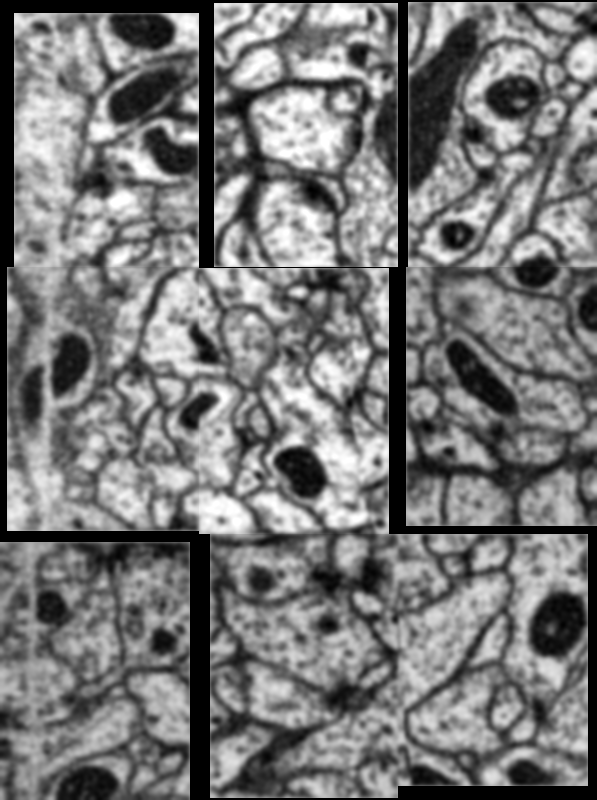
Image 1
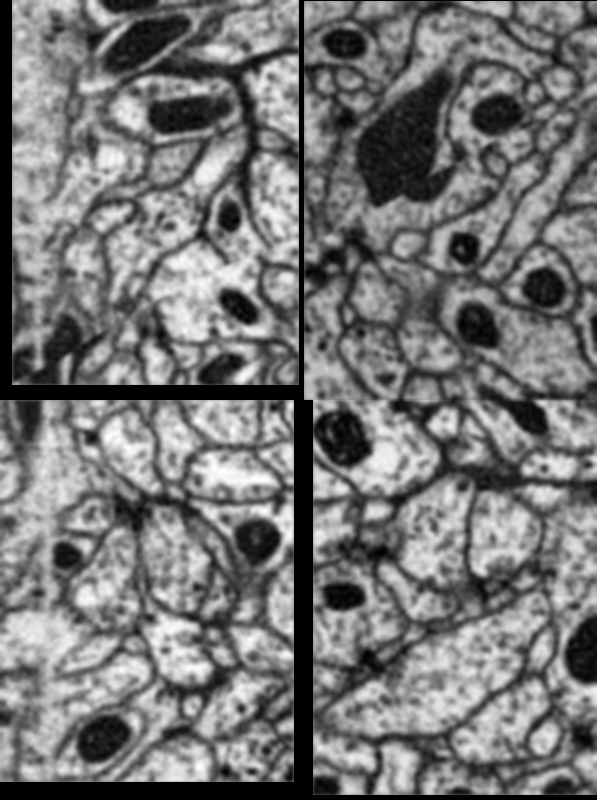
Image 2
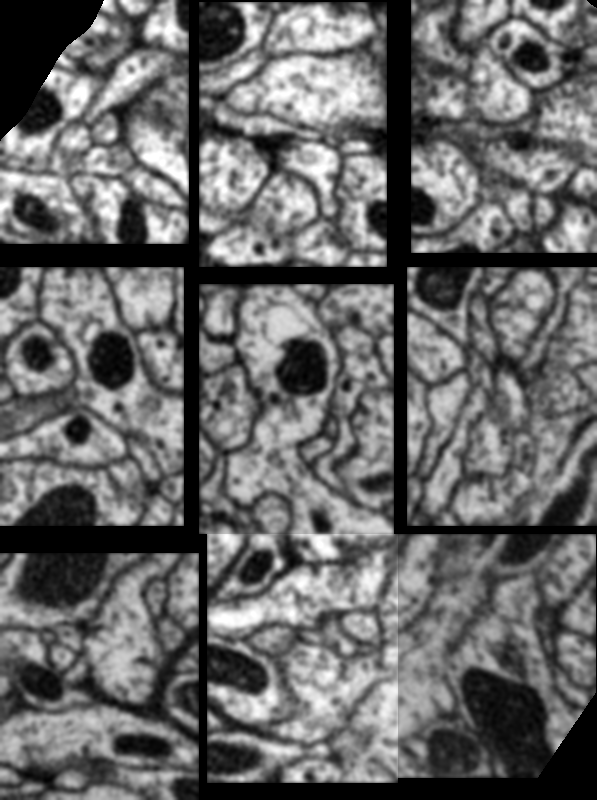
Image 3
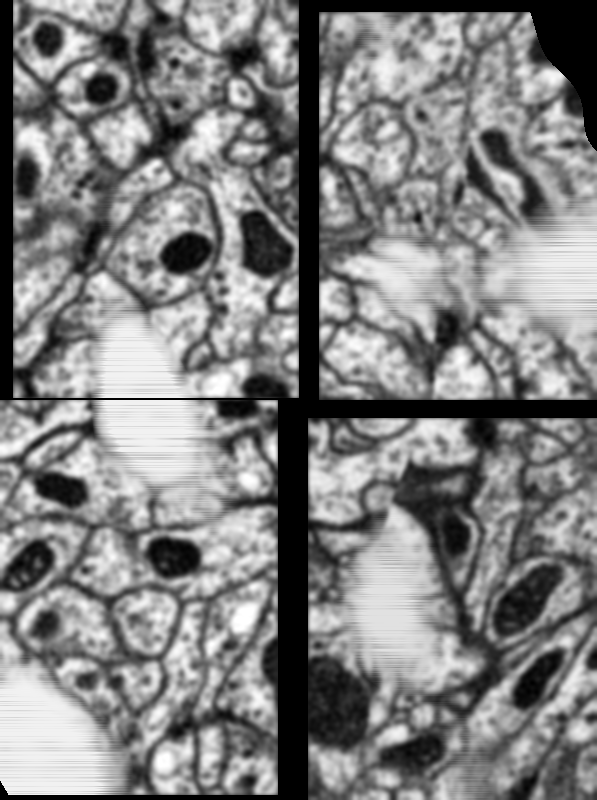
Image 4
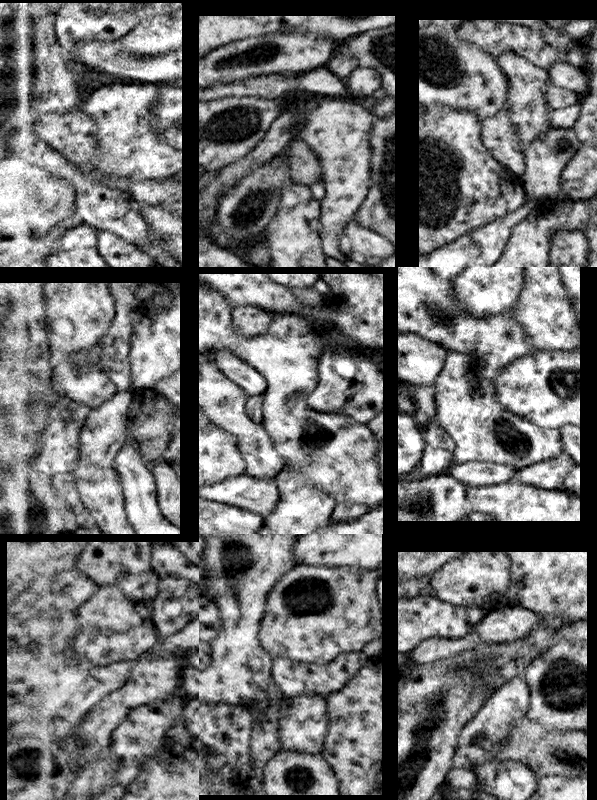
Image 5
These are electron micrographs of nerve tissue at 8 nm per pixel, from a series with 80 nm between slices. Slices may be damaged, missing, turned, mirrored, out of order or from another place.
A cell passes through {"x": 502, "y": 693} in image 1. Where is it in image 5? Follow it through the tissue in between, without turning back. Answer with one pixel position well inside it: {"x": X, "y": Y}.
{"x": 513, "y": 783}

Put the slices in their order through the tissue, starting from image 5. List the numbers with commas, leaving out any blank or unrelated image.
5, 4, 3, 2, 1

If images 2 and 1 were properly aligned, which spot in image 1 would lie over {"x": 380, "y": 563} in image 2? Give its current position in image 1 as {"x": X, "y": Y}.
{"x": 365, "y": 591}

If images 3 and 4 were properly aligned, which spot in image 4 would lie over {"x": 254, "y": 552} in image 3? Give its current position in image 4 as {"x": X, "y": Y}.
{"x": 442, "y": 517}

